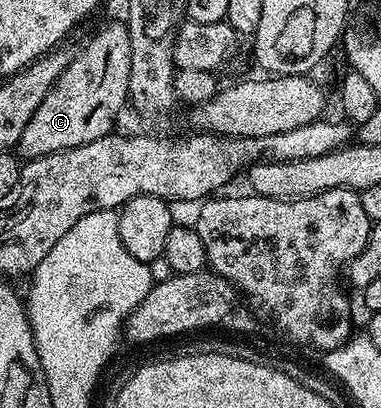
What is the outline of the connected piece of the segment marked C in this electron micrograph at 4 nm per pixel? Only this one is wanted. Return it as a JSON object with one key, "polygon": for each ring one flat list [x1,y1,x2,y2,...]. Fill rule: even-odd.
{"polygon":[[123,21,104,26,78,53,72,63,58,76,58,80,46,92,38,112,30,116,26,132,20,137,19,153,25,159,41,158,54,152,78,148,90,144,102,136,113,133,120,105,129,101,130,84,130,36]]}

